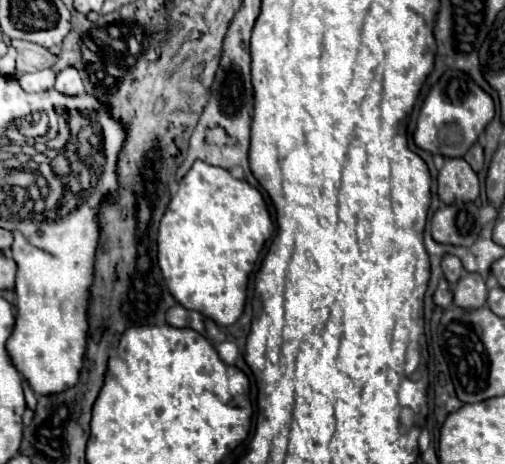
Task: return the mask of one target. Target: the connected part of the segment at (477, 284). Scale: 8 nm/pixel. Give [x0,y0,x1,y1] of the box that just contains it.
[454,272,488,310]

